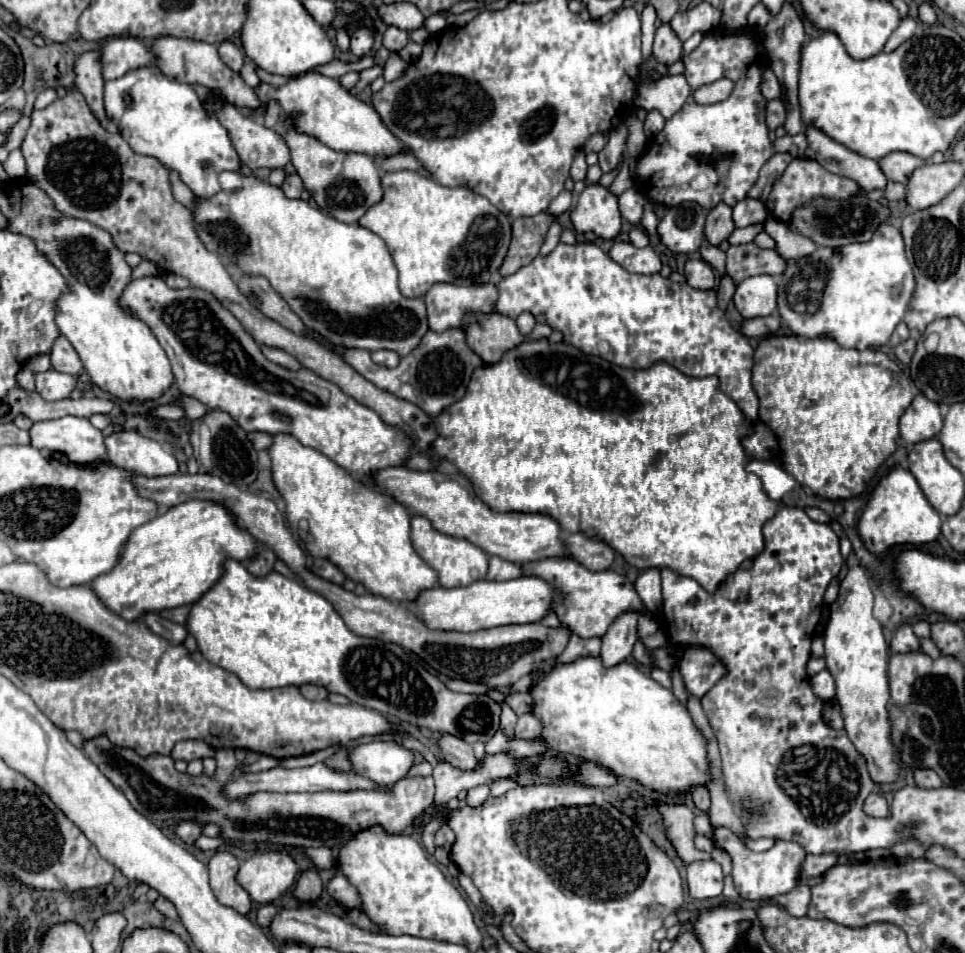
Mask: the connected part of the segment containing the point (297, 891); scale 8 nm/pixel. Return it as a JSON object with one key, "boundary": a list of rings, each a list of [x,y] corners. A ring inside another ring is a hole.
{"boundary":[[[315,869],[303,871],[293,887],[293,895],[301,903],[315,903],[321,897],[321,893],[323,893],[323,883]]]}

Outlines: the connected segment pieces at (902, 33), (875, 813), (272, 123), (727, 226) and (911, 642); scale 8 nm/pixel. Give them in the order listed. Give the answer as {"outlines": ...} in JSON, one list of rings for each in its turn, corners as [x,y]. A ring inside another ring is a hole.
{"outlines":[[[[907,17],[907,19],[901,19],[901,23],[899,23],[899,27],[893,31],[893,35],[889,37],[889,41],[885,43],[885,53],[889,53],[889,51],[895,51],[903,41],[907,41],[909,37],[913,37],[913,33],[915,33],[915,27],[917,27],[917,23],[915,23],[915,19],[913,17]]],[[[871,793],[865,801],[865,813],[871,815],[871,817],[887,817],[889,807],[887,807],[885,797],[879,795],[879,793]]],[[[271,99],[269,107],[267,107],[267,113],[265,113],[265,119],[263,119],[263,125],[267,125],[269,129],[277,127],[279,123],[279,115],[281,115],[281,109],[279,109],[279,103],[275,99]]],[[[719,203],[717,207],[713,207],[707,215],[707,223],[705,223],[705,237],[711,245],[719,245],[721,241],[725,241],[731,231],[735,229],[733,219],[731,219],[731,207],[725,203]]],[[[901,625],[891,641],[891,649],[895,653],[913,653],[913,651],[921,651],[921,643],[919,637],[913,633],[911,625]]]]}

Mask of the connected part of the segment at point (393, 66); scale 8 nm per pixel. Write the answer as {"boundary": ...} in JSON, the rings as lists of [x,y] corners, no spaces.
{"boundary":[[[391,53],[391,57],[389,57],[387,63],[385,63],[385,73],[383,73],[383,77],[385,77],[387,83],[389,83],[389,81],[395,81],[397,77],[403,75],[405,69],[407,69],[407,63],[405,63],[397,53]]]}

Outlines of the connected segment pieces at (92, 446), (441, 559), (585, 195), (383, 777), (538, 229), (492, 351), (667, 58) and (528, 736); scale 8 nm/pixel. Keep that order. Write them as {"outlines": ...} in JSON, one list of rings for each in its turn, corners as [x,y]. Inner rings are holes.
{"outlines":[[[[61,417],[53,421],[39,421],[33,423],[29,435],[35,449],[45,447],[51,451],[65,451],[65,455],[73,463],[83,465],[107,455],[107,449],[103,445],[103,433],[95,429],[89,419]]],[[[411,517],[411,541],[421,559],[439,573],[441,587],[467,587],[479,579],[485,579],[489,569],[489,557],[483,549],[465,539],[455,539],[435,531],[425,517]]],[[[589,185],[581,193],[577,207],[571,213],[577,233],[595,233],[601,239],[613,241],[621,231],[621,213],[617,197],[603,185]]],[[[369,741],[349,749],[353,773],[377,785],[393,785],[403,779],[413,765],[413,753],[389,741]]],[[[539,213],[535,217],[519,217],[513,221],[511,245],[503,259],[503,265],[499,267],[501,277],[513,275],[517,269],[521,269],[523,257],[525,257],[525,265],[537,257],[551,221],[553,217],[549,213]]],[[[501,313],[471,317],[465,335],[469,347],[485,363],[499,363],[507,351],[525,343],[525,337],[519,333],[515,321],[503,317]]],[[[661,25],[655,33],[655,43],[653,43],[653,57],[663,63],[663,65],[673,65],[679,61],[683,55],[681,41],[675,37],[669,25]]],[[[525,713],[519,717],[515,725],[515,739],[543,741],[543,723],[535,717],[535,713]]]]}

